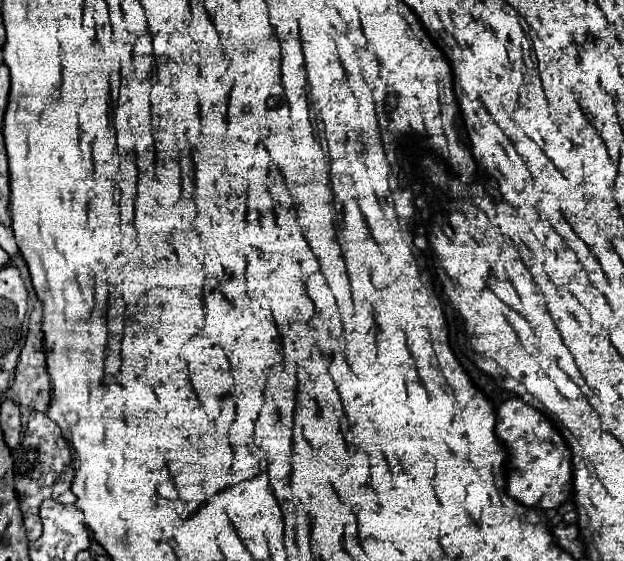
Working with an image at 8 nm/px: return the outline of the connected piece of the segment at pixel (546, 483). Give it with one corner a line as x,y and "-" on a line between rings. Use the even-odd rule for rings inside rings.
519,397
505,401
497,409
497,425
495,433
501,443
507,447
507,455
511,455
511,467
507,467
507,495
519,501
525,507
541,507
541,509
557,509
571,495
571,451
561,437
561,433
551,425
551,421
537,409
527,407

